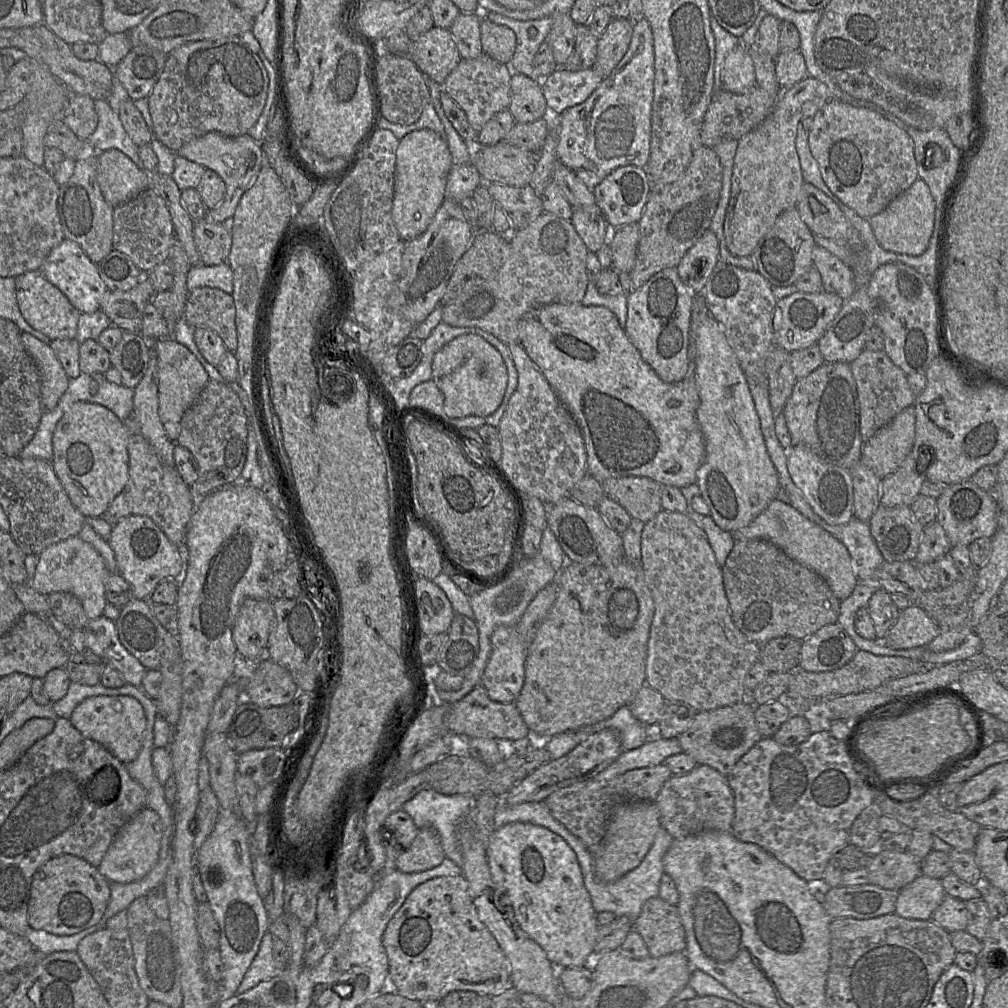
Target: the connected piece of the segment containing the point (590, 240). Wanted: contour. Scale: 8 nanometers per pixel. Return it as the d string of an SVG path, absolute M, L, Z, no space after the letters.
M596 204L573 208L571 222L589 251L596 253L605 244L608 222Z

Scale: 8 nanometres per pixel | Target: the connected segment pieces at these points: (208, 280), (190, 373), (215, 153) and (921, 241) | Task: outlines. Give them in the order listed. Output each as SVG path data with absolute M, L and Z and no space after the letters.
M227 262L214 266L203 264L191 266L186 286L188 292L198 287L218 288L227 294L233 292L233 273Z
M173 337L149 342L157 354L159 417L168 437L176 443L185 411L197 399L210 377L197 357Z
M217 132L205 135L185 143L177 152L190 161L202 165L217 173L225 183L223 201L214 209L207 210L204 219L211 223L223 223L232 218L242 195L252 187L261 168L264 166L264 154L260 142L255 141L249 134L236 137L225 136Z
M921 178L896 196L881 212L869 218L878 243L885 250L911 256L923 254L934 230L936 204L927 183Z

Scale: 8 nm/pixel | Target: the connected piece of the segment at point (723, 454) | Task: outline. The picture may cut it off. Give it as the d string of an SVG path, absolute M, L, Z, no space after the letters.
M711 315L697 328L695 345L695 375L700 397L697 421L705 439L705 457L697 471L696 483L716 525L734 533L748 526L774 499L778 499L779 476L768 454L744 371L727 341L723 328Z

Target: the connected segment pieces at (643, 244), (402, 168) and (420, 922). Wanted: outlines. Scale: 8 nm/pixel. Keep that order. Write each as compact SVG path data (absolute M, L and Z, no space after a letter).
M701 145L683 174L670 184L651 184L638 222L639 243L635 266L630 273L634 289L659 271L676 267L685 253L710 229L722 187L722 166L713 148Z
M430 129L415 130L405 135L396 151L392 219L404 242L422 235L445 198L448 174L453 159L445 138Z
M463 875L435 877L417 885L388 922L382 944L389 962L389 987L409 999L434 1004L452 991L472 991L492 997L511 986L508 960L480 921Z

